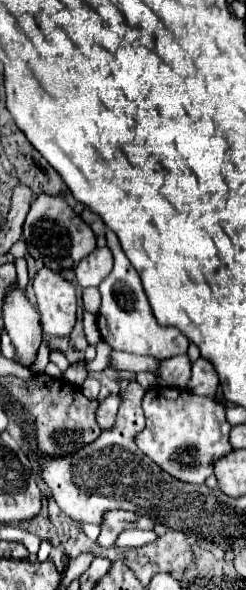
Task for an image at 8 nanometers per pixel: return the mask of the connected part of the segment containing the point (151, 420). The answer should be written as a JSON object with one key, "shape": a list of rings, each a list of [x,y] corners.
{"shape":[[[160,386],[146,391],[142,401],[146,425],[135,442],[150,460],[174,478],[190,484],[204,484],[212,474],[214,462],[230,452],[226,406],[216,398],[190,394],[188,390],[174,388],[174,392],[174,400],[170,400],[164,396],[164,388]]]}

